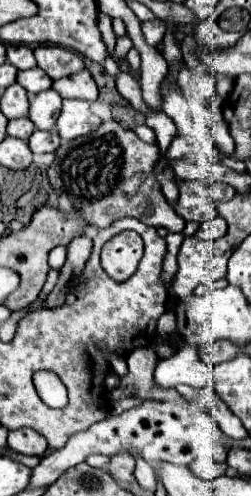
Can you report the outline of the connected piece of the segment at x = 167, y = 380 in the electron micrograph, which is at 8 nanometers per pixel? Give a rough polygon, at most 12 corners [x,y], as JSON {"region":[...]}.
{"region":[[184,347],[154,369],[160,387],[212,385],[198,349]]}

